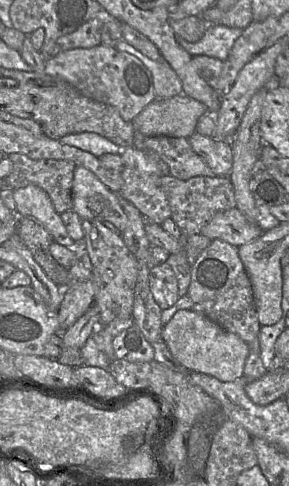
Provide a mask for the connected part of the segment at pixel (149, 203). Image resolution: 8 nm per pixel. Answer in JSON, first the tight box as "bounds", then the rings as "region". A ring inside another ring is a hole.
{"bounds":[119,146,171,225],"region":[[[129,146],[121,148],[123,160],[123,186],[119,193],[122,200],[131,202],[145,220],[161,225],[171,218],[165,192],[160,187],[161,171],[146,151]]]}

